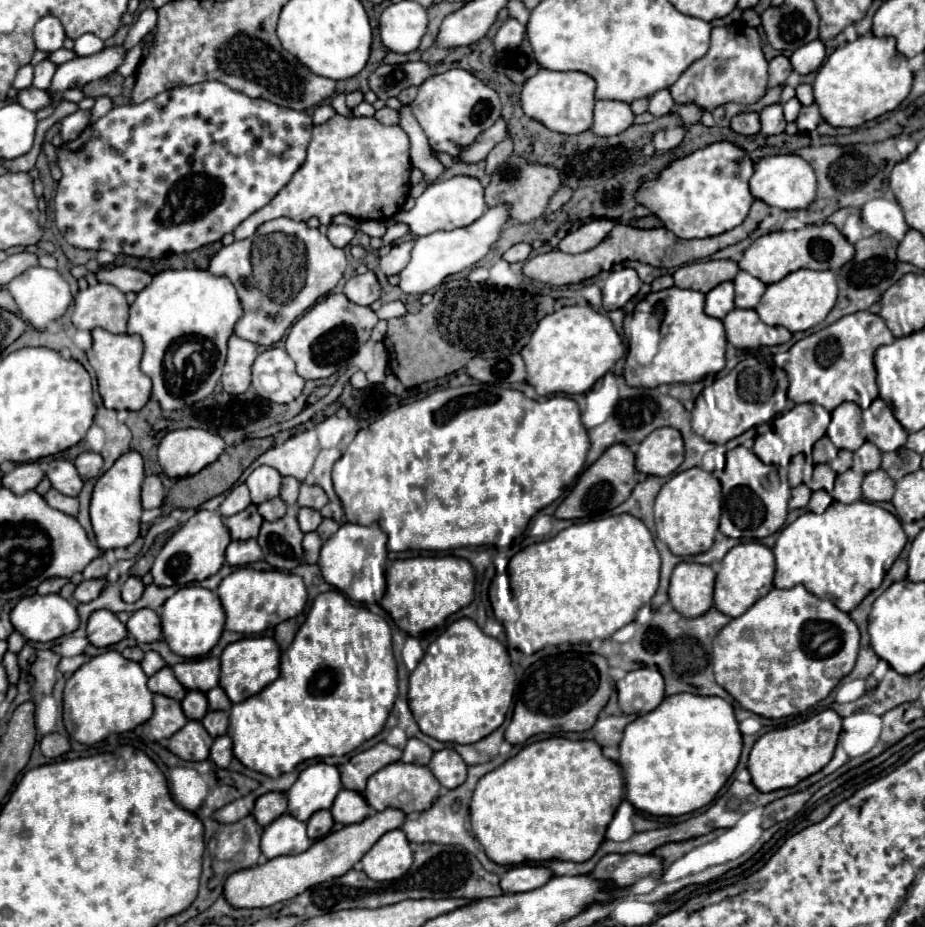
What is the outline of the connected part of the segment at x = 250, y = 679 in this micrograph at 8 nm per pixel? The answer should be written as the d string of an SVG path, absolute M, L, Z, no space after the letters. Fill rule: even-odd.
M242 638L224 648L220 656L220 686L228 694L232 704L240 704L242 700L258 694L264 686L274 682L280 674L280 648L274 638Z

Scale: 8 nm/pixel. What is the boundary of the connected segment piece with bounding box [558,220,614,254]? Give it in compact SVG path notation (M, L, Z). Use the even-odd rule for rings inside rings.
M592 220L584 226L580 226L576 232L566 234L566 238L560 240L558 248L568 254L588 252L590 248L598 246L610 234L610 228L614 228L612 220Z

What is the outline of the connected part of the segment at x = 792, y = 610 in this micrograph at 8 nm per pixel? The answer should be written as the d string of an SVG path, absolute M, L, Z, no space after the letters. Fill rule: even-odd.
M804 586L788 590L772 588L764 598L750 606L740 618L732 618L714 638L714 676L716 682L746 710L764 718L794 716L824 700L856 664L860 632L852 618L830 600L820 600Z

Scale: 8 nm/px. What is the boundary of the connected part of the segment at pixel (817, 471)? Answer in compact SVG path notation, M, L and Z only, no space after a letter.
M816 464L816 466L814 466L814 476L812 476L810 489L832 492L834 488L834 478L836 478L836 472L834 472L828 464Z

